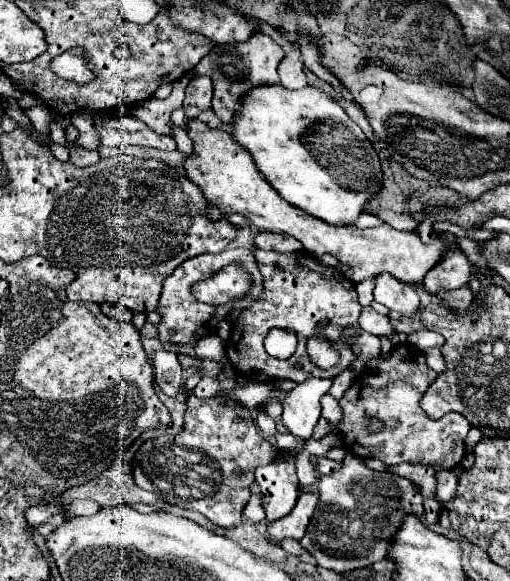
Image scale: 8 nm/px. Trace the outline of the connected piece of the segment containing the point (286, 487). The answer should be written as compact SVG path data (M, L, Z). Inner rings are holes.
M280 453L266 467L258 467L256 483L262 489L266 519L276 521L288 515L300 495L294 457Z

